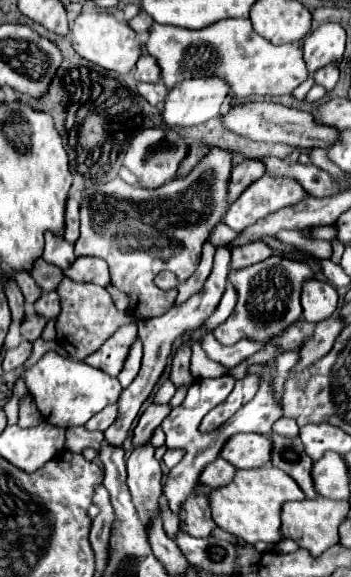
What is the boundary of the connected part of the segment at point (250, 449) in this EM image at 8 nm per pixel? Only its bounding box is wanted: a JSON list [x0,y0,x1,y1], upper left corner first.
[222,433,272,469]

